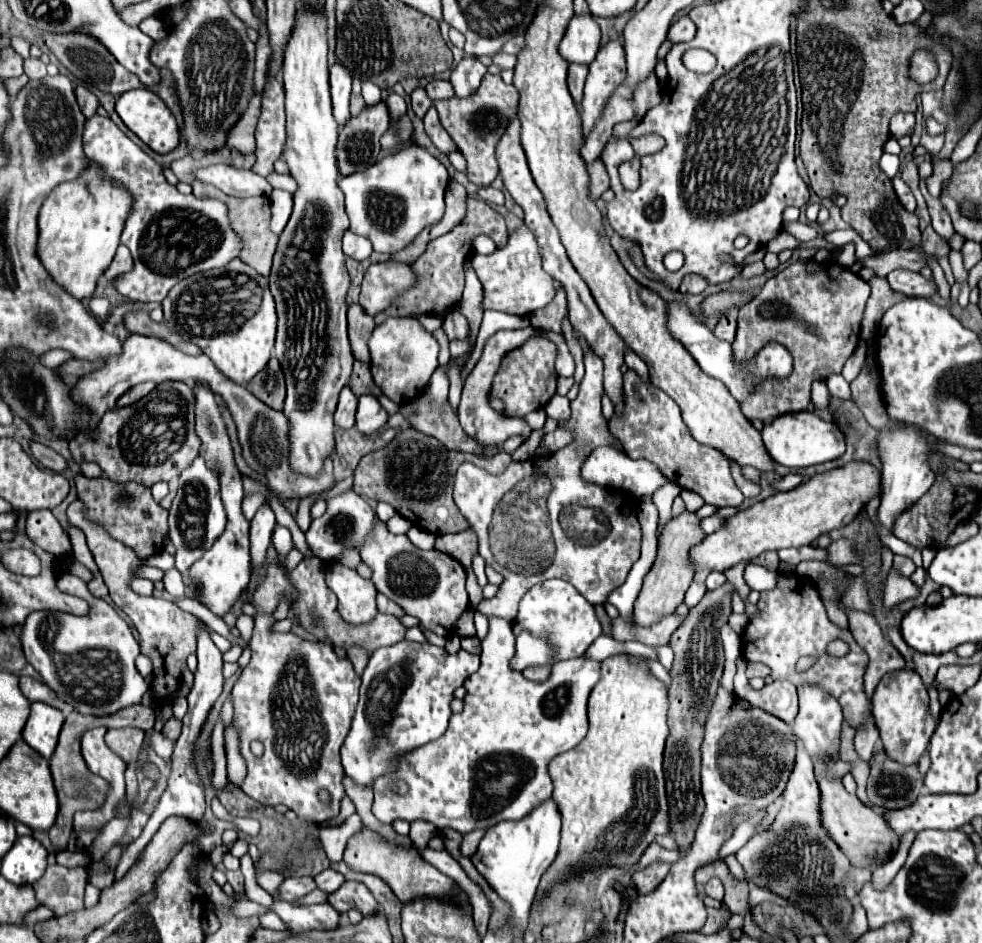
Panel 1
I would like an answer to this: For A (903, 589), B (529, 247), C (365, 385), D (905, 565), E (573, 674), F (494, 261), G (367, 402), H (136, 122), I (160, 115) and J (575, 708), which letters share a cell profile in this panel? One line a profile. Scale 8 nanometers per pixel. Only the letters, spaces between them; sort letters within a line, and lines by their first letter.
A
B F
C
D
E J
G
H I

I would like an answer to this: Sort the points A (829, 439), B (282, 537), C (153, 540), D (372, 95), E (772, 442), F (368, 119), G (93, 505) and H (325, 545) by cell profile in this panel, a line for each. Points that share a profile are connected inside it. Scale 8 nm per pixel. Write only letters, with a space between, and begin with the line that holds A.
A E
B
C G
D
F
H

